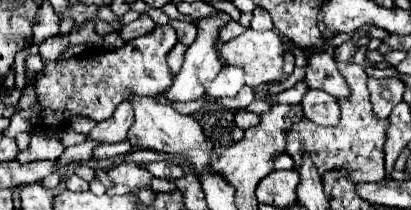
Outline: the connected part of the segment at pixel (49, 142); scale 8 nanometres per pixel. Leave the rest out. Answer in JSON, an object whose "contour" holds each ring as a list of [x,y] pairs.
{"contour":[[[34,132],[34,142],[28,150],[18,154],[18,160],[28,164],[34,160],[56,160],[64,152],[64,146],[58,138],[46,136],[44,132]]]}

